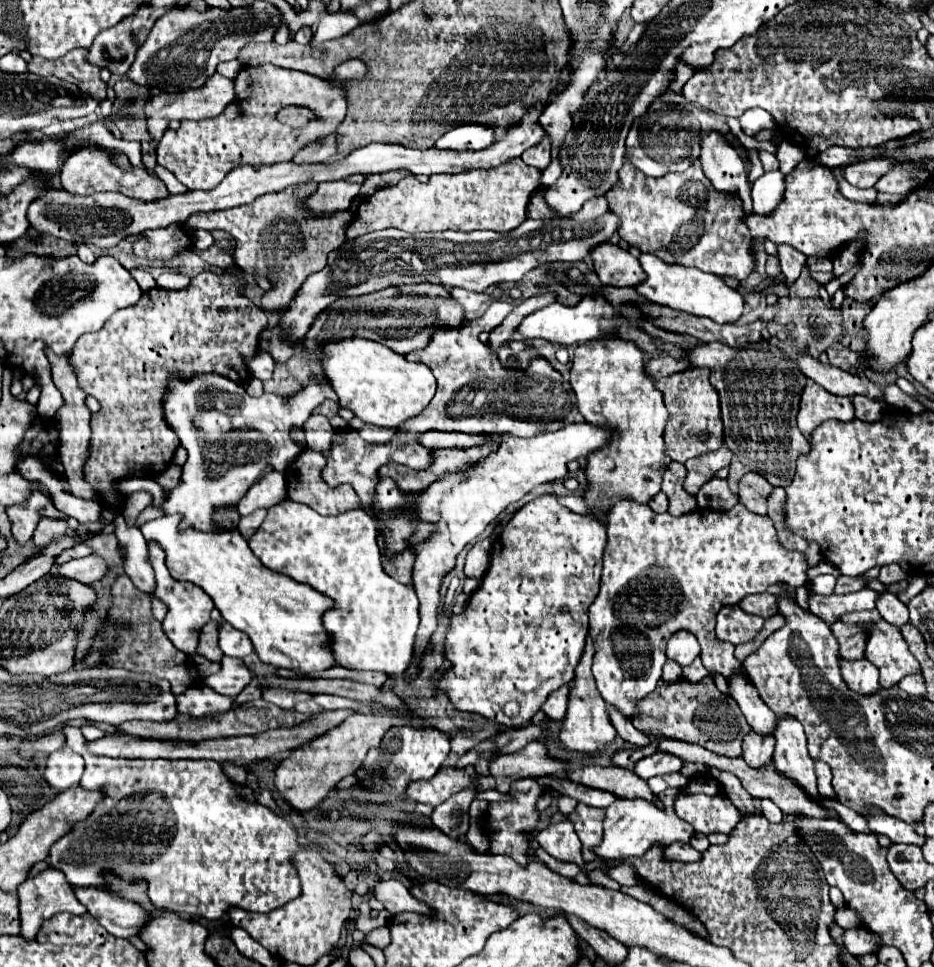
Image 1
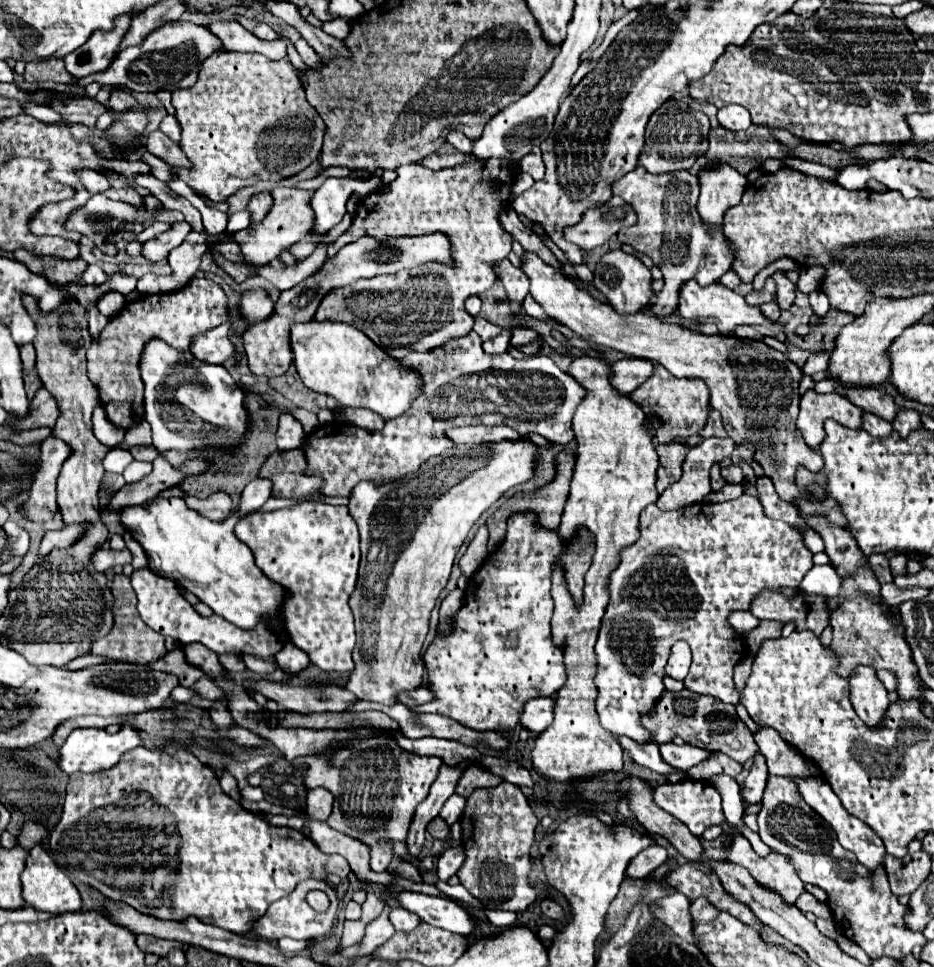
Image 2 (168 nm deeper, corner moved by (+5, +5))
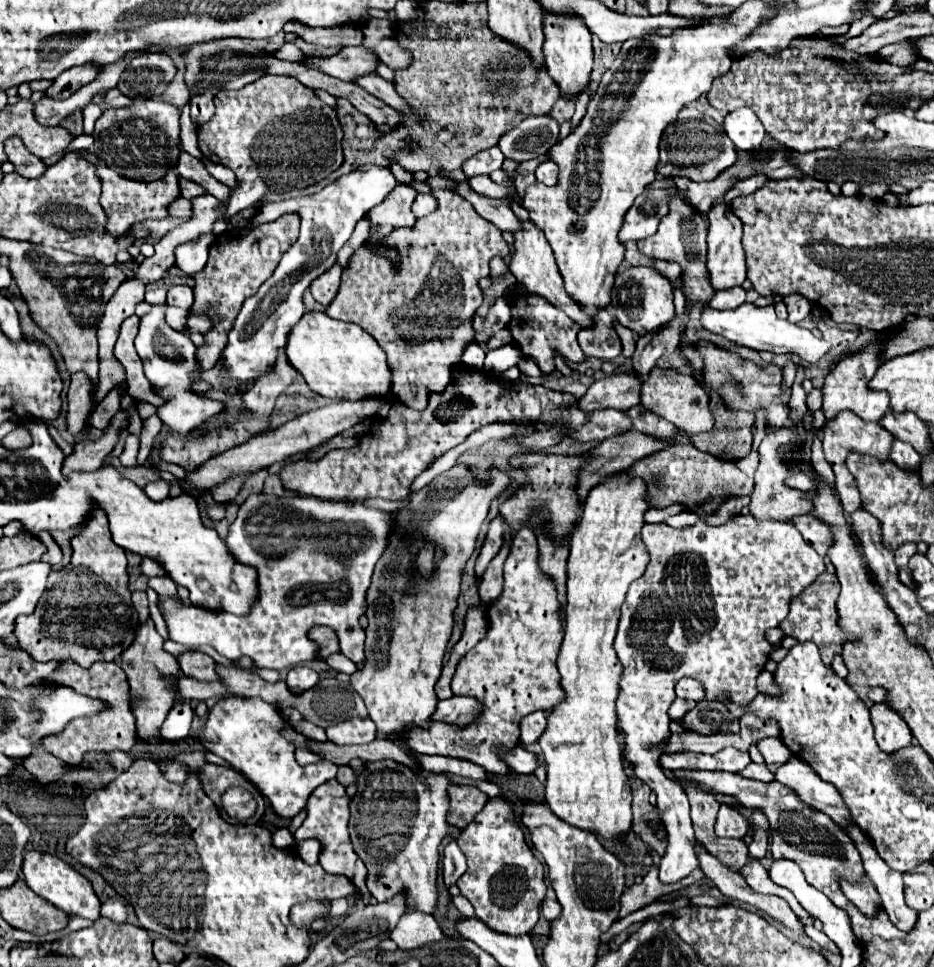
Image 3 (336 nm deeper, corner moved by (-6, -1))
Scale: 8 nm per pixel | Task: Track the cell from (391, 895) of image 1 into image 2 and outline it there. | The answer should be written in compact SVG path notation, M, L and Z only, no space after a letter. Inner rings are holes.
M403 890L403 892L395 892L395 900L399 902L399 906L417 914L423 922L435 928L473 934L475 928L473 918L453 898L439 898L439 896L427 896L421 892Z

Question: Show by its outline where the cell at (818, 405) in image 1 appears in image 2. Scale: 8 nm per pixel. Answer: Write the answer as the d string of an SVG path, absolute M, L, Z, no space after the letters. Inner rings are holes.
M813 388L801 396L801 412L797 418L797 428L803 434L805 442L817 450L825 438L823 422L827 418L837 420L847 428L861 428L861 408L851 404L845 396L831 392L819 394Z

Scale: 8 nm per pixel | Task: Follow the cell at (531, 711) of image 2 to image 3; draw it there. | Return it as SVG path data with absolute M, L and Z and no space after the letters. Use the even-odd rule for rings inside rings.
M532 712L528 716L522 718L520 722L520 742L522 744L534 744L540 734L544 732L544 726L546 726L546 716L544 712Z

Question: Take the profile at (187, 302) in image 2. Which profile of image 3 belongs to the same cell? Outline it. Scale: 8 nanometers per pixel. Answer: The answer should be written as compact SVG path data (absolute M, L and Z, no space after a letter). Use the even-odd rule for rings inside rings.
M192 314L188 318L188 326L190 326L190 332L208 332L208 326L212 326L212 322L204 316L204 314Z

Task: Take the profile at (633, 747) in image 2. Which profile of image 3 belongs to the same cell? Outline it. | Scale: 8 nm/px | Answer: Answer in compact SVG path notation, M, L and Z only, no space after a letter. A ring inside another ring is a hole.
M678 770L674 774L682 782L692 782L692 784L704 786L716 794L734 796L736 800L740 800L740 804L744 808L748 804L750 808L762 810L768 816L770 830L772 830L772 844L770 844L772 856L796 862L800 866L800 870L804 872L808 884L812 884L814 888L824 892L838 908L842 908L850 916L852 930L862 944L870 942L872 936L882 936L882 938L904 938L906 936L902 930L898 930L890 922L890 918L884 912L880 912L876 918L864 918L856 910L856 906L852 906L852 902L848 902L848 898L844 898L844 894L840 894L840 886L838 886L840 874L862 874L864 872L858 848L848 838L848 834L844 834L826 814L804 806L800 802L800 798L796 798L796 794L792 794L792 790L788 790L784 784L780 784L778 780L772 780L766 784L766 782L744 778L740 774L730 774L730 772Z

